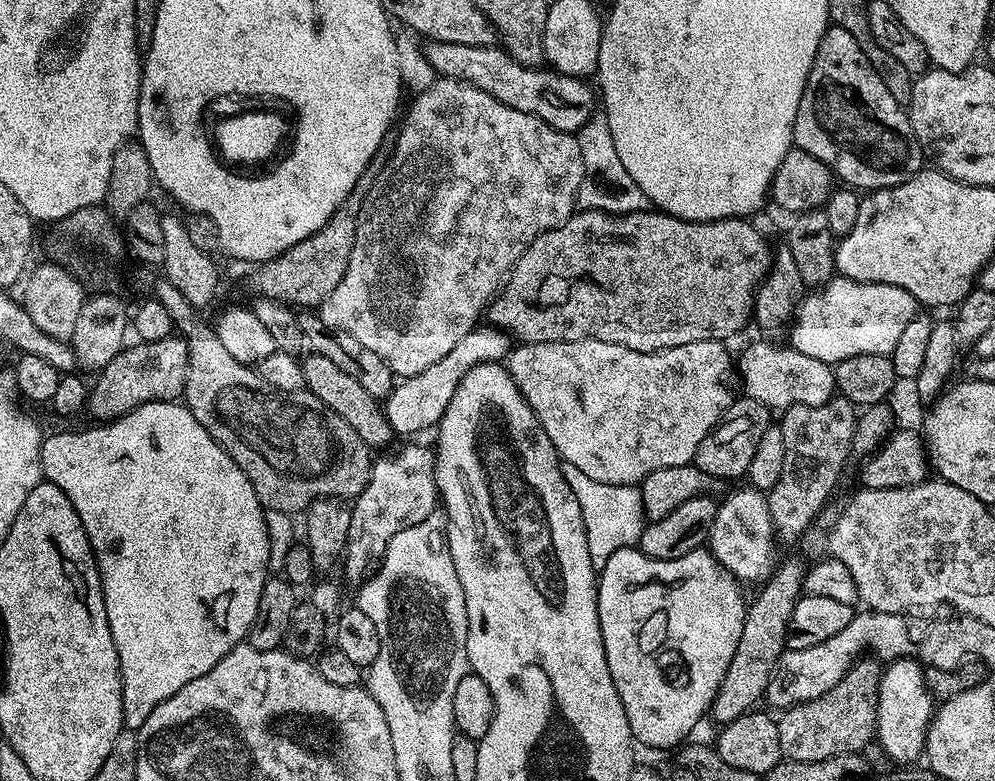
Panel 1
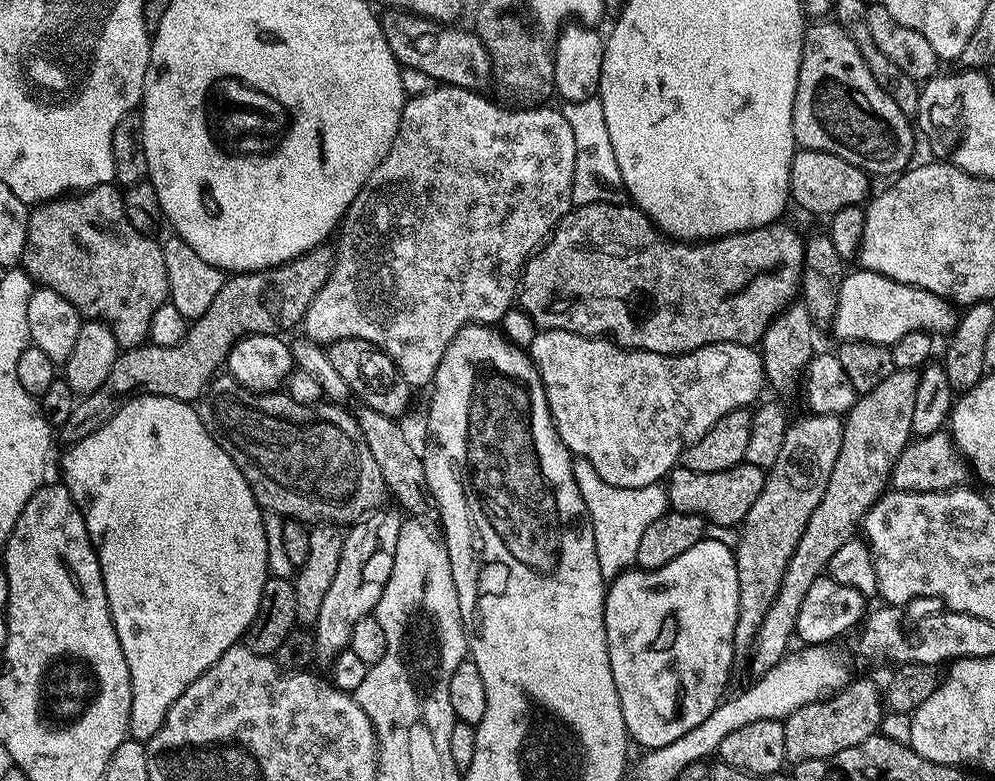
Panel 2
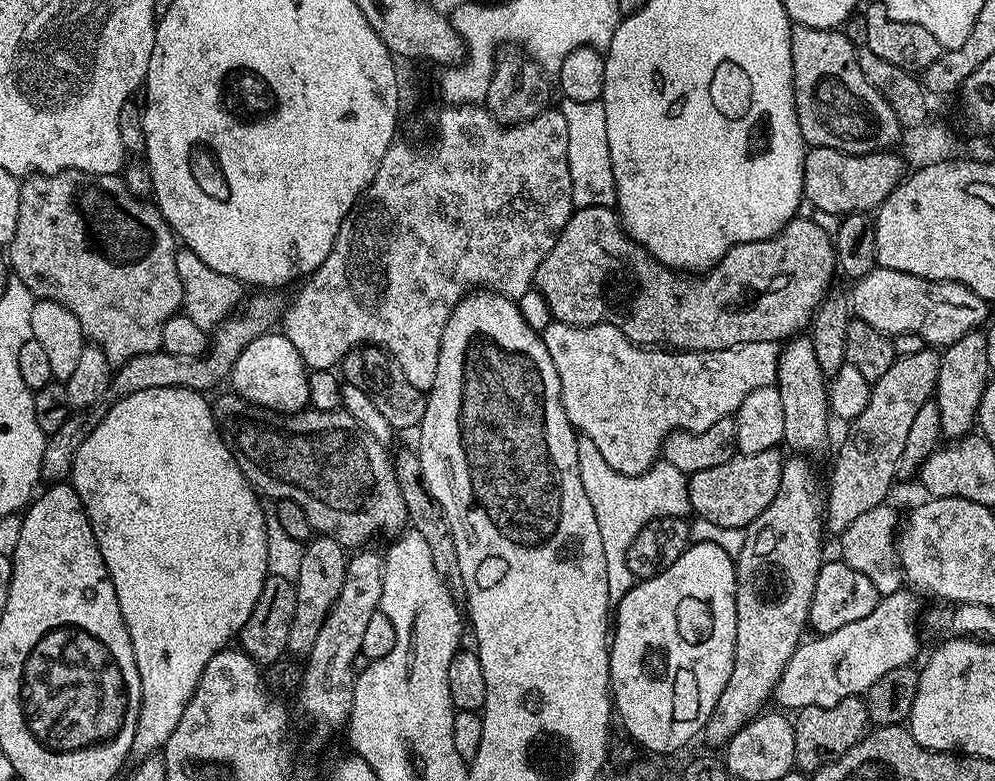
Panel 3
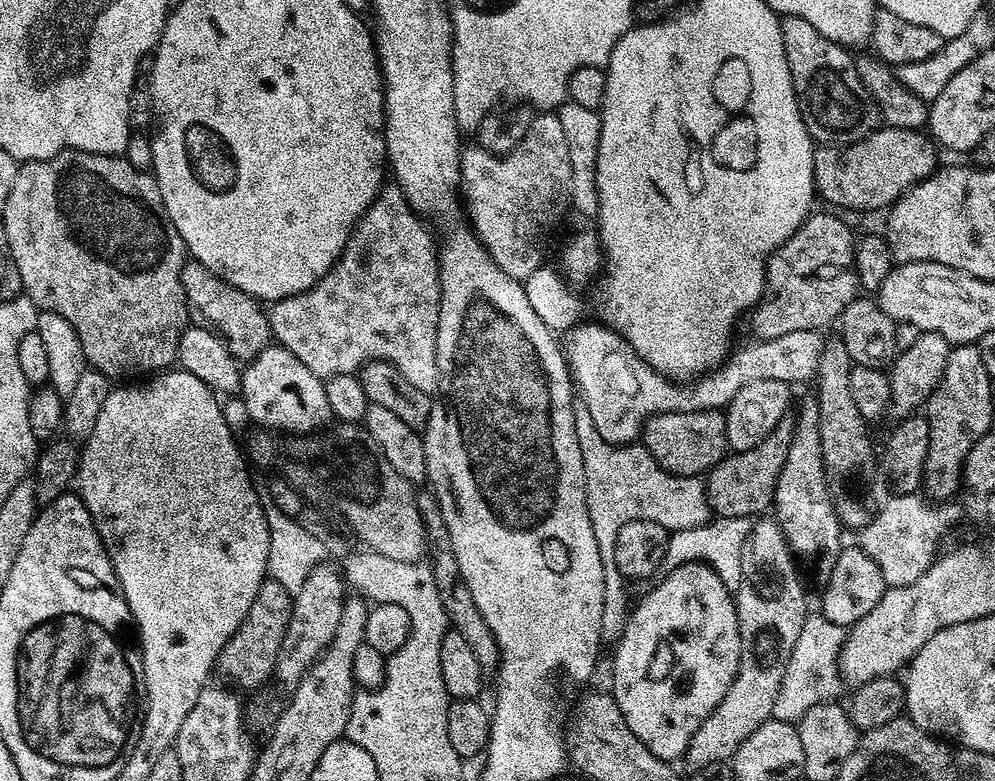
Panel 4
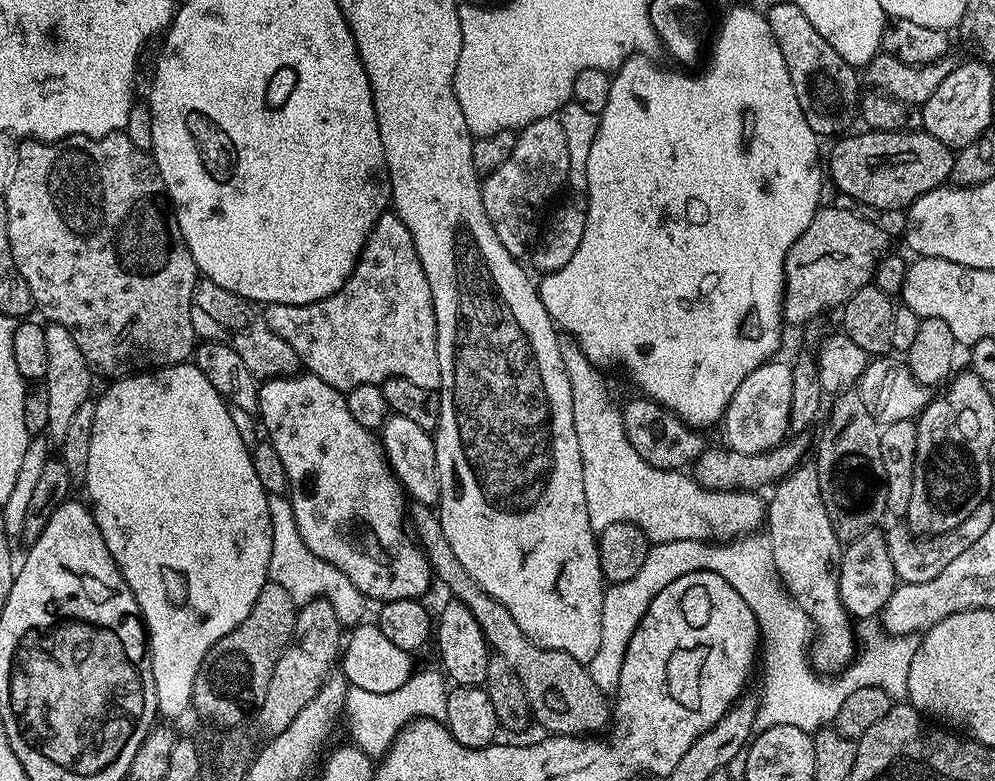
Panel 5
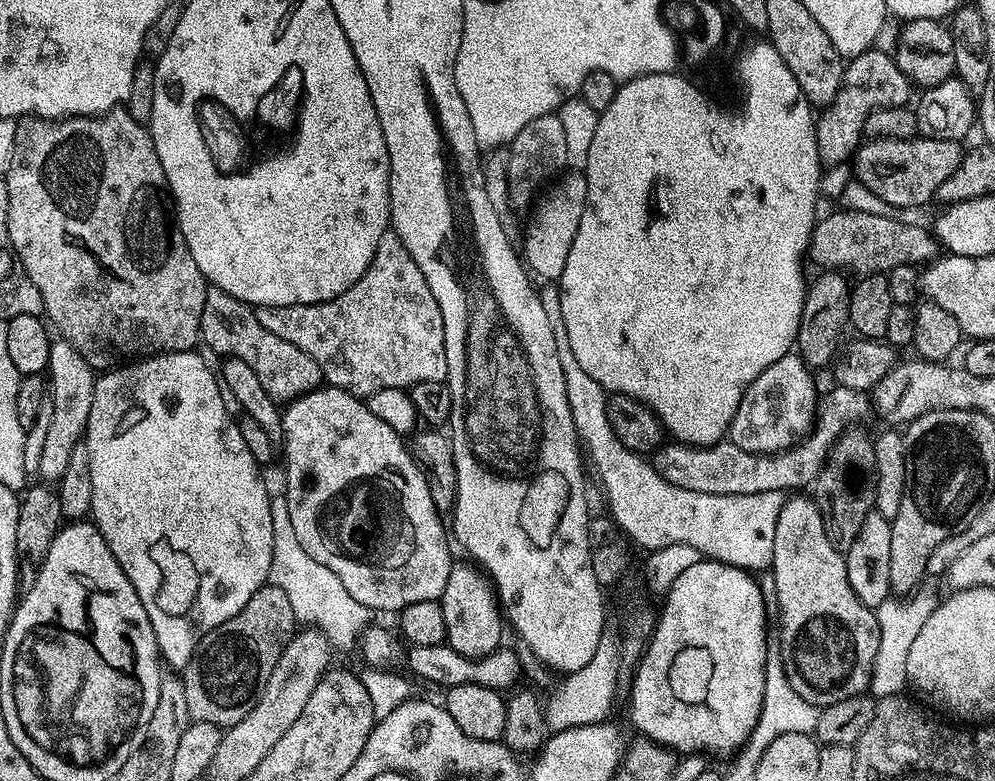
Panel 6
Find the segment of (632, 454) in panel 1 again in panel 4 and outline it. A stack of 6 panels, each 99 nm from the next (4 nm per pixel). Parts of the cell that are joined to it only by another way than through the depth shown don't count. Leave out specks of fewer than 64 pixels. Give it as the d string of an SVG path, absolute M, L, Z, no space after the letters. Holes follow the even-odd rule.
M577 323L568 329L562 336L562 351L564 359L568 361L568 371L572 373L572 382L579 399L590 410L590 418L594 426L604 440L608 440L617 446L628 446L632 440L641 435L644 423L650 416L657 416L660 412L707 412L709 410L727 409L728 403L742 390L742 386L750 386L750 382L759 380L783 380L793 382L804 376L804 367L807 364L815 365L818 357L810 351L810 346L805 345L804 340L796 340L796 348L788 348L788 340L770 338L769 340L756 340L749 348L741 352L733 351L728 359L718 368L699 377L695 382L677 382L668 379L661 372L655 372L649 364L642 362L638 354L617 332L603 326L601 323L584 324Z

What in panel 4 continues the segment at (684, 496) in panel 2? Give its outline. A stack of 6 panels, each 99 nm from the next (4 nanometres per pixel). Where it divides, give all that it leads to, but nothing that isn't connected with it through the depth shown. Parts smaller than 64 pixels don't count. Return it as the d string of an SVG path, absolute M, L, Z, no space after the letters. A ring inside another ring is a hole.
M795 415L783 416L778 426L774 426L774 430L770 430L770 434L766 434L766 438L758 442L758 446L739 454L725 455L723 460L706 473L708 507L717 517L756 518L767 513L764 512L767 508L769 511L773 507L778 478L782 474L782 466L786 466L786 454L790 454L790 442L794 438L795 429Z

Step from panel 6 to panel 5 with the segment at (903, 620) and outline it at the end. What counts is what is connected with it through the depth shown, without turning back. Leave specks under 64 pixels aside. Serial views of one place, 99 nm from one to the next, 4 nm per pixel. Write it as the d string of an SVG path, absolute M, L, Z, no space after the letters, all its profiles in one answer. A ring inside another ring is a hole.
M868 615L859 617L854 626L857 641L861 644L859 654L841 674L822 677L816 675L812 684L823 684L828 681L828 688L832 688L832 696L844 696L850 698L857 690L867 687L875 687L883 690L894 702L905 701L909 690L910 663L921 642L919 633L911 633L907 636L895 636L889 633L884 626L881 615ZM844 684L844 688L840 688Z

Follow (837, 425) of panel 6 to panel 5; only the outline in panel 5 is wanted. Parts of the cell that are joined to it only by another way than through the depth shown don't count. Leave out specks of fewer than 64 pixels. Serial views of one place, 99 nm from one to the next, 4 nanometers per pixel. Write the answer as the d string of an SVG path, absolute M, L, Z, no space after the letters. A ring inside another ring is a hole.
M796 434L785 439L784 443L768 452L758 454L742 454L733 448L721 446L721 448L705 447L694 463L694 478L703 488L712 488L715 492L738 492L741 490L764 490L769 486L789 476L795 468L800 467L805 459L804 451L809 451L810 440L808 436ZM793 439L793 440L792 440ZM804 456L804 457L803 457ZM768 484L768 485L767 485Z

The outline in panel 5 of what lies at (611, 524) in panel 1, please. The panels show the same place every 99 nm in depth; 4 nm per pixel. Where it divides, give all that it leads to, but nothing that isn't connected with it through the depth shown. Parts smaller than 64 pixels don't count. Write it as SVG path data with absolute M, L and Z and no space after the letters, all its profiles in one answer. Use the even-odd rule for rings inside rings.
M557 331L558 350L570 378L570 398L574 410L574 434L578 434L578 446L582 454L582 482L586 490L586 510L590 514L590 526L599 530L614 522L633 524L648 535L652 544L674 542L675 540L706 540L709 542L731 542L737 538L755 533L756 528L765 523L766 500L763 495L752 490L738 492L715 492L712 488L703 488L691 475L683 471L671 472L650 466L630 446L624 429L621 405L616 405L610 389L604 385L605 373L582 354L578 342L570 333Z

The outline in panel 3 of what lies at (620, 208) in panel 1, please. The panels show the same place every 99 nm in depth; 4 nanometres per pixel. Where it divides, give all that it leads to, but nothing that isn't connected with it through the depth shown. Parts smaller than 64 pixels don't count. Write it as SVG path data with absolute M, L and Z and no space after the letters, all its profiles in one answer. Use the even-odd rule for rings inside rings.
M561 99L558 110L566 118L566 158L570 170L573 209L602 206L616 208L614 166L610 158L610 138L606 138L606 110L600 100L570 102Z

